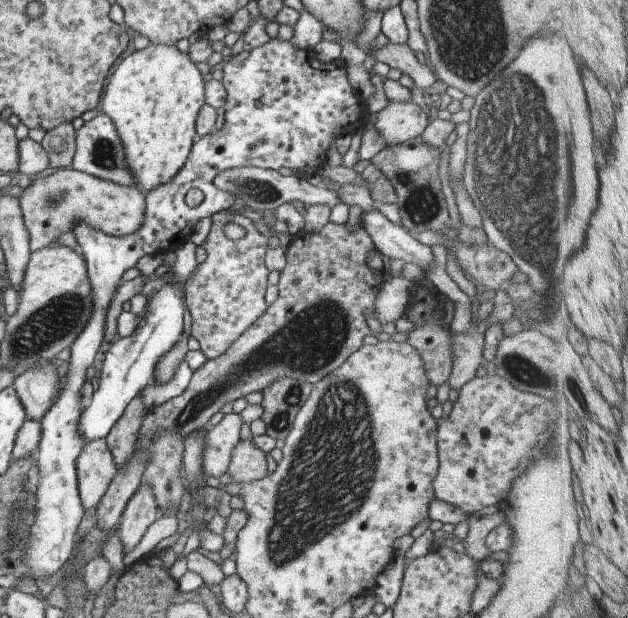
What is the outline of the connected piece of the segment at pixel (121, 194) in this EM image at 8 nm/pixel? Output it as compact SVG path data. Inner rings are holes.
M71 167L33 177L17 203L31 252L55 244L61 233L72 232L73 225L81 221L95 231L117 238L135 233L143 223L144 194L137 188L103 181Z

